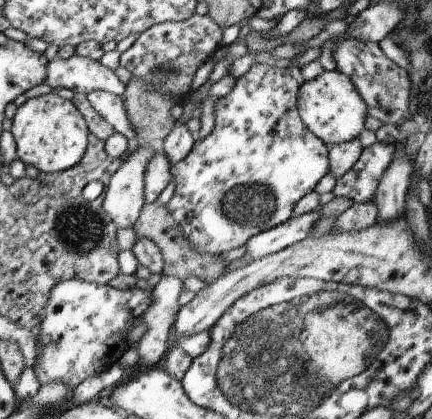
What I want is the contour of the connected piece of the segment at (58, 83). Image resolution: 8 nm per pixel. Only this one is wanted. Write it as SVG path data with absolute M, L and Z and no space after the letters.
M74 54L67 59L53 58L46 67L45 83L52 91L66 88L85 95L100 89L120 97L125 91L112 70L84 54Z

